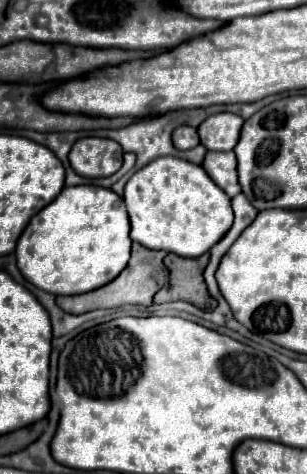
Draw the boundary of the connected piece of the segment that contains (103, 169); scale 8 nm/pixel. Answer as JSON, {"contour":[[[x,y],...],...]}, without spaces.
{"contour":[[[79,138],[69,152],[69,162],[79,176],[103,178],[121,168],[123,150],[109,138]]]}

